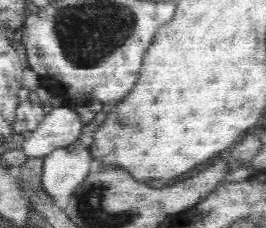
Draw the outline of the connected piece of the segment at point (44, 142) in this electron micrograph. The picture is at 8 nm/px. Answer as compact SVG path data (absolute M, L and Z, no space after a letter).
M66 104L55 107L44 116L39 126L22 143L21 149L29 158L45 158L57 148L75 142L81 133L84 117Z

